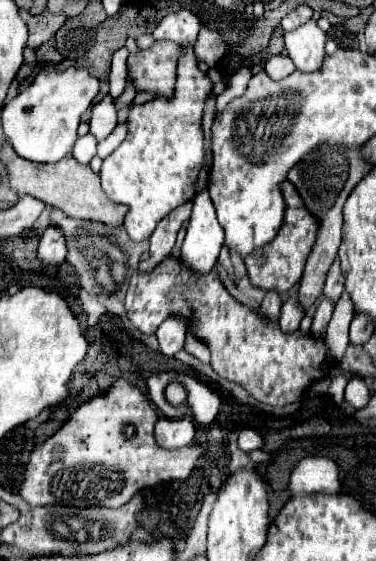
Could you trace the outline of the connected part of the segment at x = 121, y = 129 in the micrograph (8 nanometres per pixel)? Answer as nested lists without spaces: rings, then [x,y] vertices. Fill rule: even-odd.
[[[122,121],[116,125],[116,129],[98,143],[98,157],[100,159],[106,159],[124,139],[126,139],[126,133],[128,133],[128,121]]]

